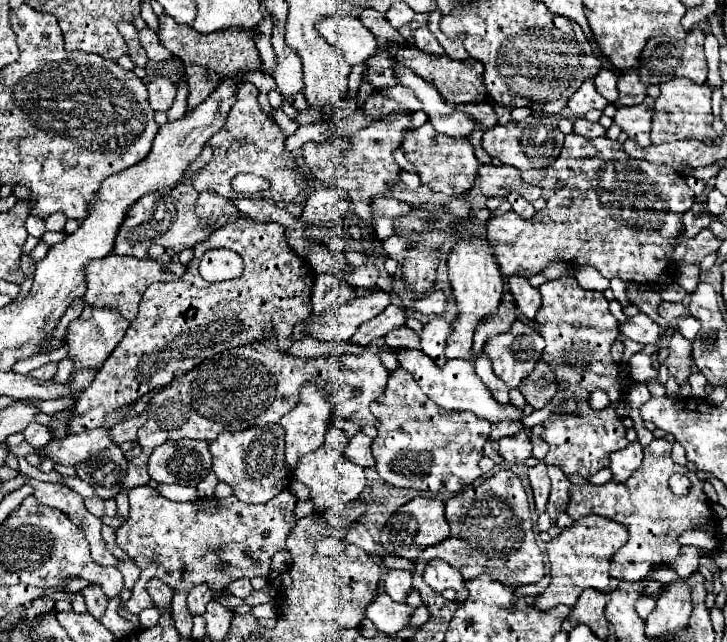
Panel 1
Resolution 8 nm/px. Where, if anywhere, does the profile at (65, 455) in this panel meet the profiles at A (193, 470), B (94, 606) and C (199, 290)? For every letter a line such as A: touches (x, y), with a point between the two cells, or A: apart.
A: apart
B: apart
C: touches (85, 430)

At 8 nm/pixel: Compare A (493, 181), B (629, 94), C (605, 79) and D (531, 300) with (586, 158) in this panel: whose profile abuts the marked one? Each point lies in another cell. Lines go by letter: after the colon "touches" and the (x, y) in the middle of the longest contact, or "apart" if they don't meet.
A: touches (530, 184)
B: apart
C: apart
D: touches (517, 275)

